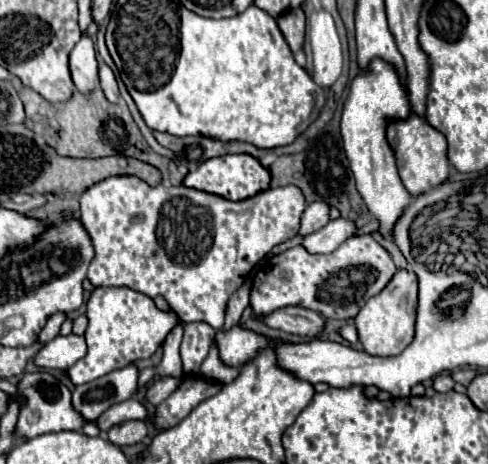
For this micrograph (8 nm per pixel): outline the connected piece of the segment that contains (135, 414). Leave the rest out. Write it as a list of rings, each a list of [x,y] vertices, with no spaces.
[[[128,399],[128,401],[124,401],[124,403],[116,403],[116,405],[112,405],[108,411],[104,411],[94,423],[98,425],[98,429],[102,431],[102,433],[106,433],[110,427],[114,427],[114,425],[118,425],[118,423],[122,423],[122,421],[130,421],[130,419],[146,419],[148,417],[148,411],[146,411],[146,407],[140,403],[140,401],[136,401],[136,399]]]

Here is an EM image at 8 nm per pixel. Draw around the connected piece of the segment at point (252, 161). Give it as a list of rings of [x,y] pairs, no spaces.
[[[222,155],[222,157],[214,157],[204,161],[196,171],[188,173],[184,179],[186,187],[194,187],[206,193],[214,193],[220,195],[224,199],[230,201],[242,201],[248,197],[254,197],[256,193],[264,191],[270,187],[270,171],[266,167],[260,165],[260,161],[252,155]]]

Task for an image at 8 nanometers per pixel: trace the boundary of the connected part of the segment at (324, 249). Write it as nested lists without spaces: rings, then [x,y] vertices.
[[[334,219],[330,221],[326,227],[322,227],[316,233],[310,233],[308,237],[304,237],[304,247],[310,253],[332,253],[334,249],[338,249],[346,239],[350,239],[352,235],[356,235],[358,227],[354,225],[354,221],[350,219]]]

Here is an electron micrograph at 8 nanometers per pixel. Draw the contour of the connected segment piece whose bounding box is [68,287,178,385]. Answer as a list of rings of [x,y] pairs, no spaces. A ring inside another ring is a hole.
[[[126,287],[94,289],[88,299],[88,329],[86,343],[88,353],[68,369],[68,377],[74,385],[94,381],[114,369],[122,369],[138,359],[148,359],[166,339],[170,329],[178,323],[174,311],[160,311],[154,301],[138,291]]]

